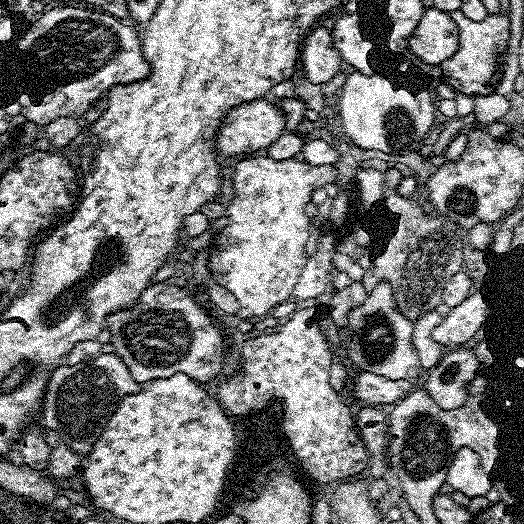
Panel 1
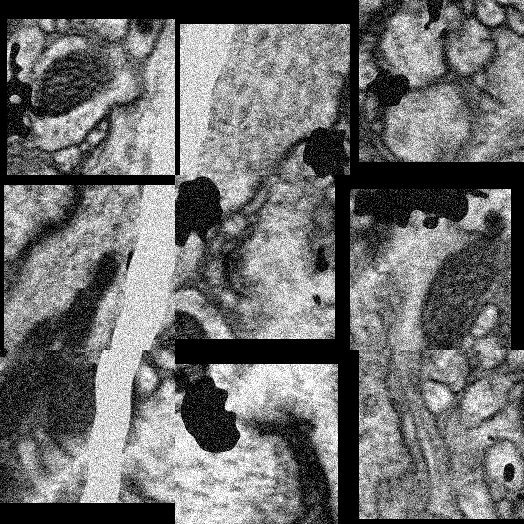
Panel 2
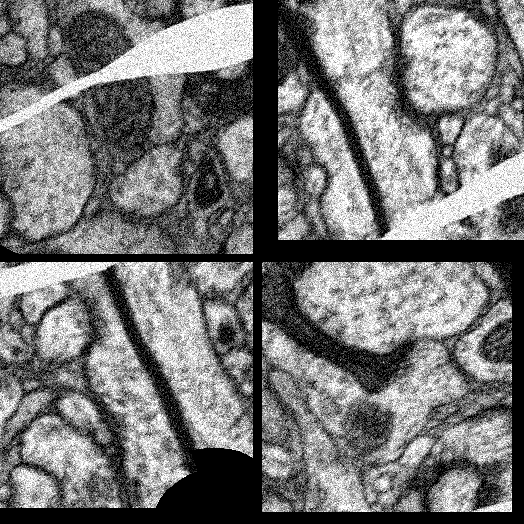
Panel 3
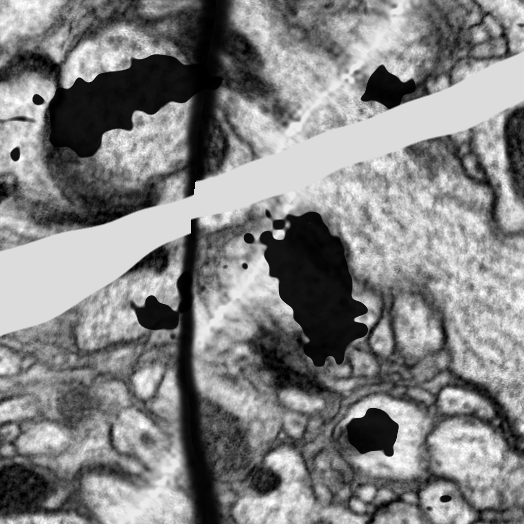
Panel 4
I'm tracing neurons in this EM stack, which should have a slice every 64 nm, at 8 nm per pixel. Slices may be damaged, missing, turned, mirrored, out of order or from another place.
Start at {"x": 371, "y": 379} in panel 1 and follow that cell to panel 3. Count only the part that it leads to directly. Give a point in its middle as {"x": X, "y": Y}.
{"x": 272, "y": 461}

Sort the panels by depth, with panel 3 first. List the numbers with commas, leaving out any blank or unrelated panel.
3, 2, 4, 1

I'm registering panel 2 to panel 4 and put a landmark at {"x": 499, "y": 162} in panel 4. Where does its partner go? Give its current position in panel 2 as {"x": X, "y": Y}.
{"x": 89, "y": 111}

